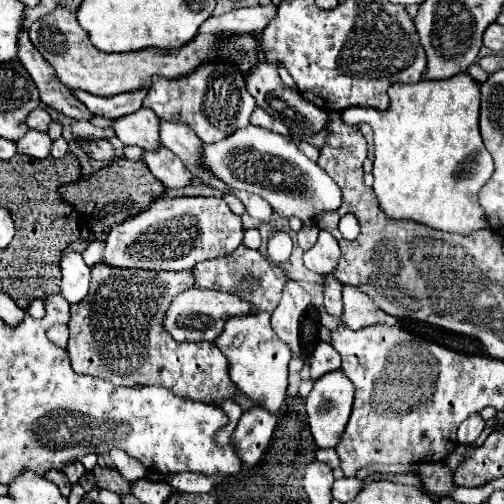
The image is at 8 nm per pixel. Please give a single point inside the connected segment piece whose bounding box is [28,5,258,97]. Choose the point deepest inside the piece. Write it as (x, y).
(63, 43)

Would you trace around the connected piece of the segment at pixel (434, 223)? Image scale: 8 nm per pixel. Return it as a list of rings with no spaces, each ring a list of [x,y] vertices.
[[[460,71],[448,81],[428,81],[418,83],[394,83],[388,89],[390,107],[384,112],[362,106],[348,107],[342,119],[350,125],[358,121],[368,123],[374,129],[374,191],[380,209],[388,217],[420,221],[434,229],[444,229],[452,233],[472,233],[476,229],[488,229],[484,221],[484,211],[478,207],[478,191],[492,177],[494,165],[486,151],[480,131],[480,85],[470,77],[470,73]]]

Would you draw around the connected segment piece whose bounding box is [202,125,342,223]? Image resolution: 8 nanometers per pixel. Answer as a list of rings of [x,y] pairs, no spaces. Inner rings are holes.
[[[248,125],[218,143],[204,143],[202,167],[224,185],[256,193],[280,215],[296,215],[304,223],[312,223],[314,215],[320,211],[340,207],[340,187],[298,149],[292,135],[280,135],[270,129]]]

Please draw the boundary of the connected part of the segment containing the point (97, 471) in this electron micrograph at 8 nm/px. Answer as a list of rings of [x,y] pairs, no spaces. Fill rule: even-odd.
[[[96,465],[92,469],[92,473],[94,473],[98,489],[114,491],[118,497],[122,497],[126,493],[128,495],[132,493],[132,483],[128,479],[124,479],[116,467],[100,467],[100,465]]]

